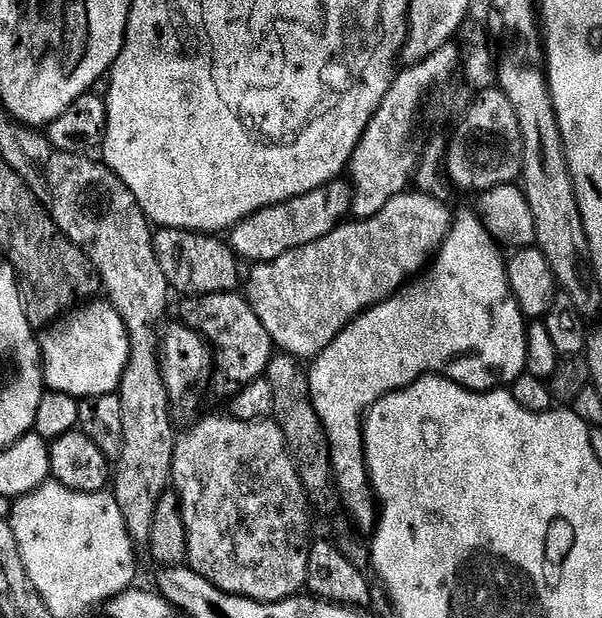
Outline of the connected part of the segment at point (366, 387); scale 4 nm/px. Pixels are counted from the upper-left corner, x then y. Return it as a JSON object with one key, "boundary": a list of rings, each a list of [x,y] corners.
{"boundary":[[[474,211],[463,212],[454,217],[451,229],[447,231],[447,236],[443,239],[443,245],[433,257],[433,263],[416,279],[399,289],[398,293],[389,300],[382,300],[377,306],[370,308],[368,312],[362,312],[352,324],[345,326],[337,338],[320,356],[314,357],[310,365],[309,375],[311,378],[311,401],[313,410],[317,418],[323,423],[323,429],[327,435],[327,445],[331,448],[331,466],[335,474],[335,486],[339,494],[342,507],[347,508],[349,515],[355,519],[355,524],[359,528],[374,529],[377,523],[377,501],[371,490],[371,478],[367,475],[367,459],[363,453],[363,422],[365,414],[383,396],[388,396],[390,392],[398,392],[401,388],[408,388],[413,381],[419,380],[422,376],[434,374],[443,376],[446,380],[452,380],[455,384],[460,384],[462,388],[468,388],[470,392],[493,392],[500,386],[511,386],[519,376],[526,373],[527,359],[525,350],[527,349],[527,325],[522,310],[517,306],[517,302],[511,293],[509,278],[507,277],[507,260],[505,252],[495,239],[485,230],[485,226],[479,220]]]}

